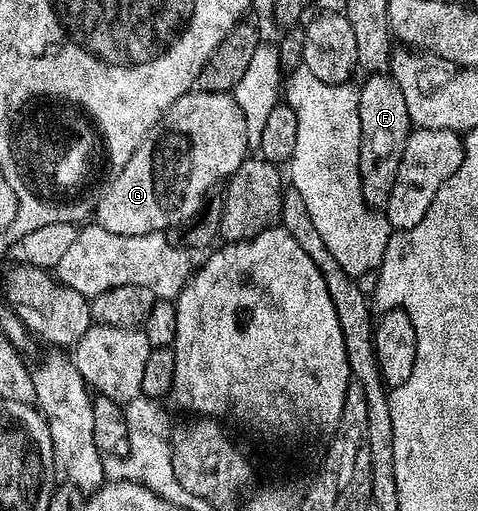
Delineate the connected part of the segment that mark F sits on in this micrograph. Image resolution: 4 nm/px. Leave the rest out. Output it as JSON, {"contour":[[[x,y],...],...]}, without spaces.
{"contour":[[[370,75],[358,89],[358,110],[360,111],[360,183],[366,181],[363,199],[373,210],[385,210],[382,201],[388,203],[392,187],[396,184],[396,171],[400,159],[404,159],[404,143],[408,143],[412,124],[408,115],[404,95],[390,75]]]}

